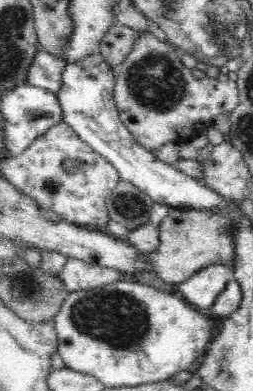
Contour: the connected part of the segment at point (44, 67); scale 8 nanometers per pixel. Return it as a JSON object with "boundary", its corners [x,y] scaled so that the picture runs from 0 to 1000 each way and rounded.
{"boundary":[[[150,107],[142,113],[142,138],[134,138],[134,148],[126,148],[119,169],[111,169],[111,184],[103,184],[111,220],[166,220],[166,225],[206,230],[213,240],[229,240],[237,235],[237,215],[245,215],[253,169],[261,164],[245,153],[206,143]]]}

